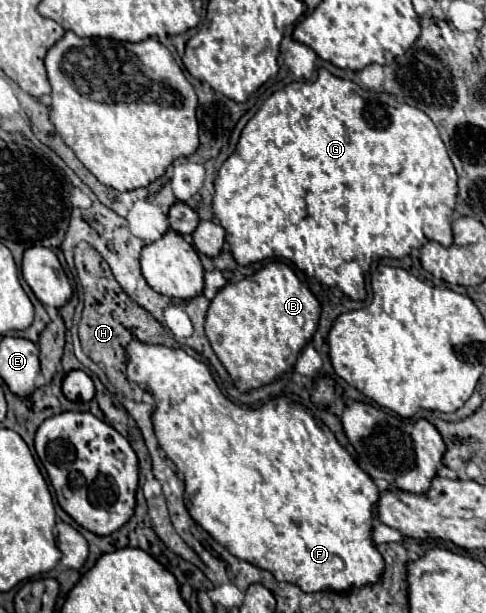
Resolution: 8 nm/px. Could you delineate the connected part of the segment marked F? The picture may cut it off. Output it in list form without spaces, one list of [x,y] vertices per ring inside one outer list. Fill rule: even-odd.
[[[132,340],[128,344],[128,348],[126,348],[126,358],[128,358],[128,366],[126,366],[128,380],[132,380],[132,382],[146,380],[148,392],[156,400],[154,414],[152,414],[154,434],[158,438],[160,448],[166,452],[166,458],[170,458],[176,464],[178,472],[184,478],[184,486],[186,486],[186,490],[184,490],[184,504],[186,504],[190,516],[216,542],[226,546],[228,552],[232,552],[236,558],[248,560],[250,564],[272,572],[278,582],[292,582],[292,584],[296,584],[304,592],[322,592],[322,590],[346,592],[346,590],[350,590],[354,586],[362,588],[366,584],[378,582],[378,578],[382,576],[382,570],[384,570],[384,560],[378,554],[378,550],[374,548],[374,542],[372,542],[370,534],[372,534],[372,510],[374,510],[378,498],[380,498],[380,492],[374,486],[372,478],[366,472],[362,472],[358,468],[358,464],[352,460],[352,456],[338,444],[336,436],[330,432],[330,428],[326,424],[316,420],[302,404],[284,396],[272,397],[264,406],[260,406],[256,410],[242,408],[242,406],[230,402],[220,392],[220,388],[218,388],[210,368],[204,362],[188,356],[182,348],[168,348],[168,346],[160,346],[160,344],[144,344],[140,340]]]

